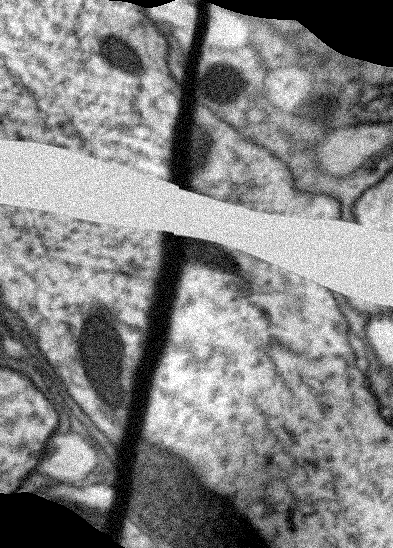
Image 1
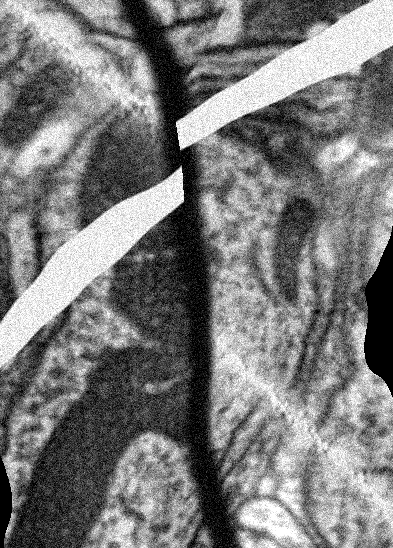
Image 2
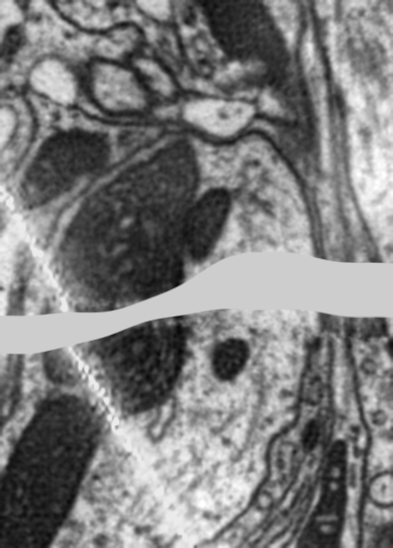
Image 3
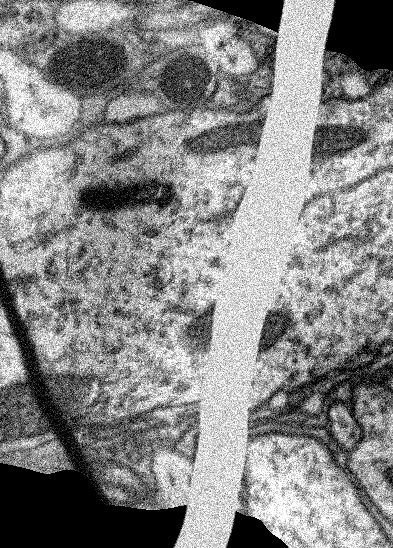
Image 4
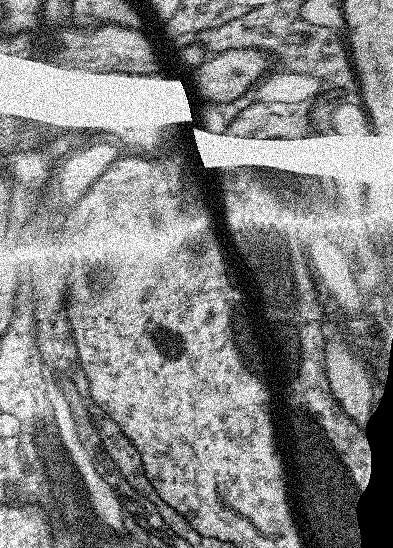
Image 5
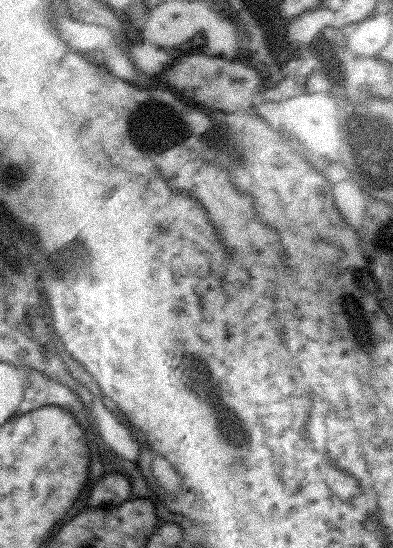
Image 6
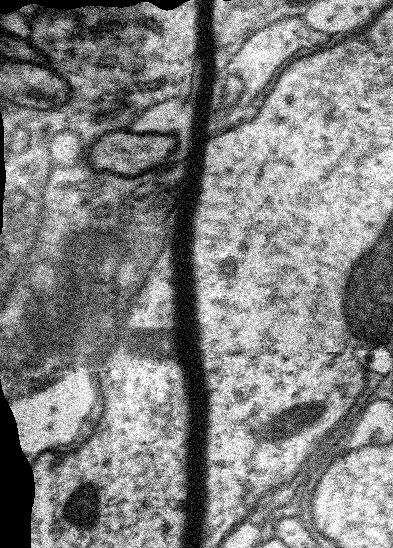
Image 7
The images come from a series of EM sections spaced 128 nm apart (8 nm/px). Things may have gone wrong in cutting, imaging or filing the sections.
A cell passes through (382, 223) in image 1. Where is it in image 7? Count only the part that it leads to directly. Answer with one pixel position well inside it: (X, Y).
(128, 155)

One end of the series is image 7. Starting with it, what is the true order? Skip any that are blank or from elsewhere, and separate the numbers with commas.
7, 1, 4, 6, 2, 5, 3

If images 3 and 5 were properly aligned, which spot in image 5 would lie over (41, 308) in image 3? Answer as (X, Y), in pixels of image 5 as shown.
(303, 343)

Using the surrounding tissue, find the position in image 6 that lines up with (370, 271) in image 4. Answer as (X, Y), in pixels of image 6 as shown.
(264, 448)

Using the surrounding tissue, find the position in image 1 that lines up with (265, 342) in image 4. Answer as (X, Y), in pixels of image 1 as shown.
(85, 322)

